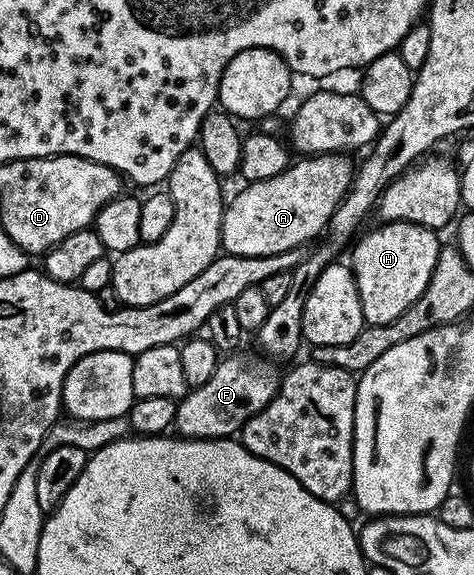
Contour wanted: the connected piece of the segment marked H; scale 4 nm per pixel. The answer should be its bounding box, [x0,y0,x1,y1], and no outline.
[349,221,441,325]

